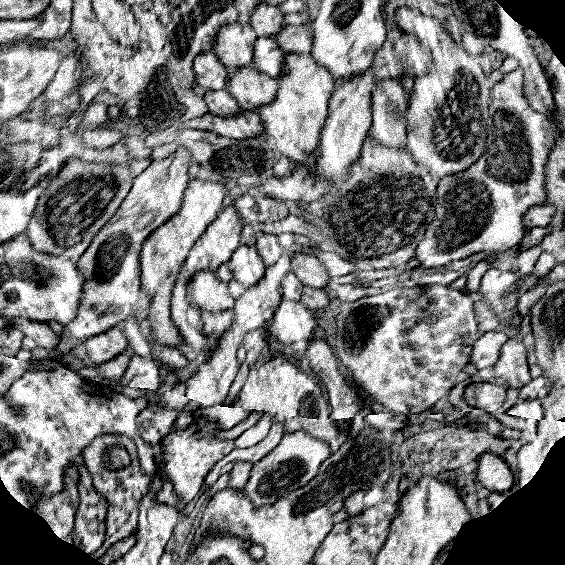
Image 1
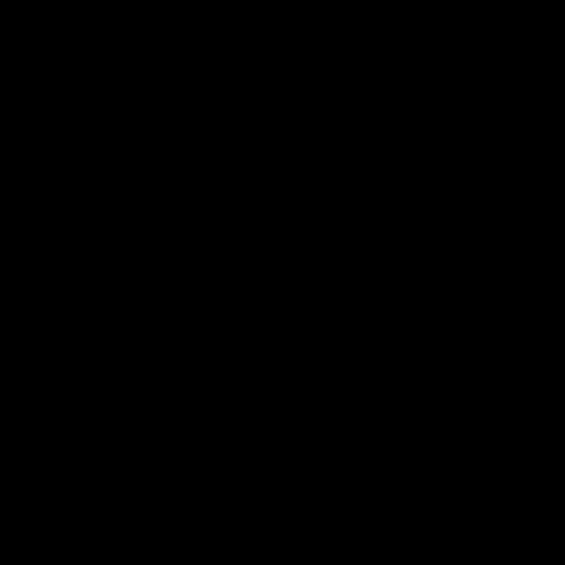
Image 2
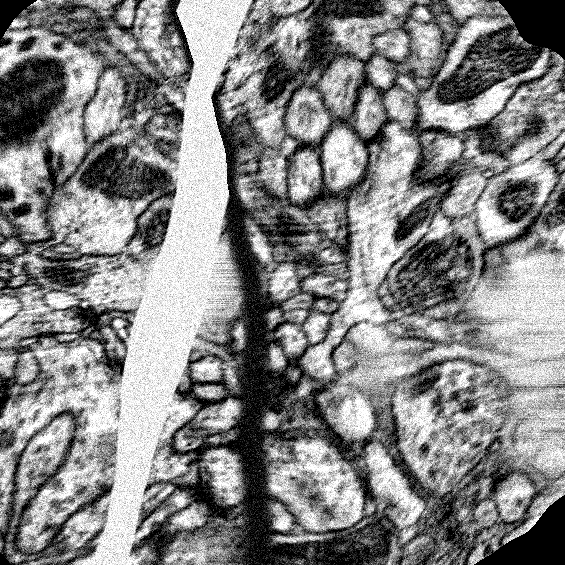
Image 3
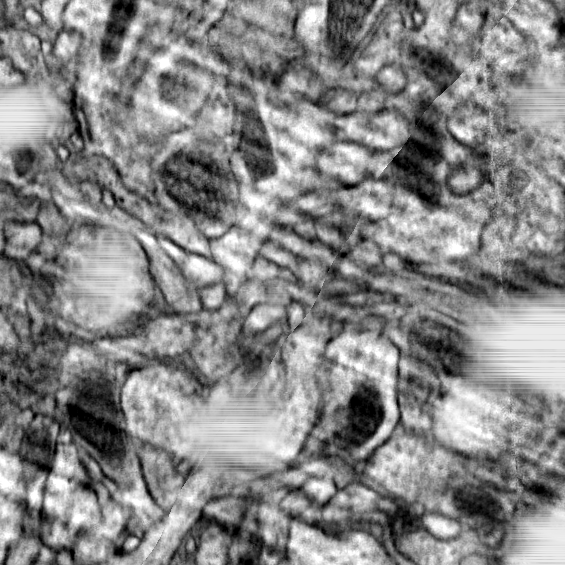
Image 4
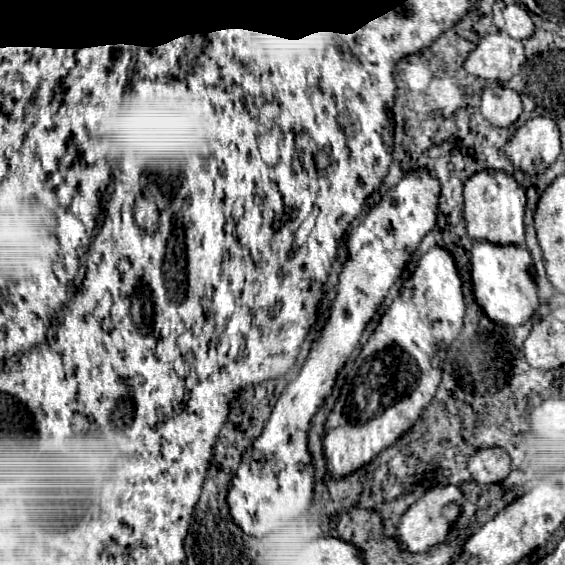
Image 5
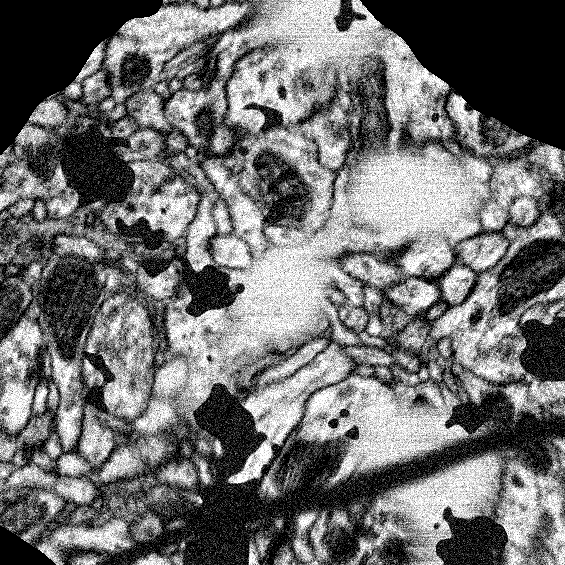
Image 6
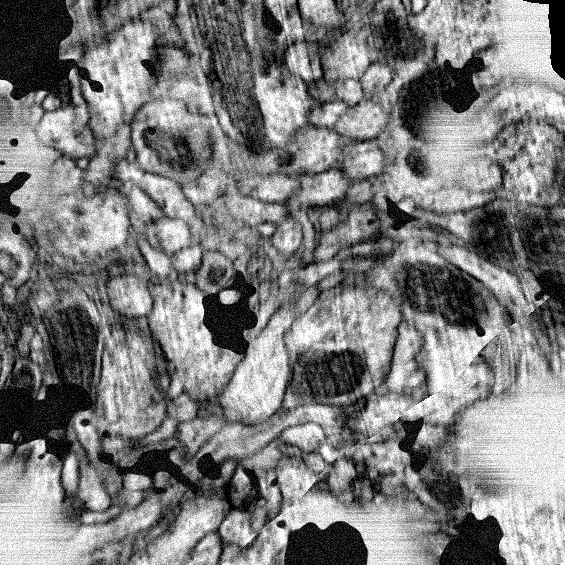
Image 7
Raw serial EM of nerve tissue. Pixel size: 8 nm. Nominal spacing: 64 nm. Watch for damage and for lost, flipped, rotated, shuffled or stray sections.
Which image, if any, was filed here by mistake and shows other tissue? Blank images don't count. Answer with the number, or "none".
5

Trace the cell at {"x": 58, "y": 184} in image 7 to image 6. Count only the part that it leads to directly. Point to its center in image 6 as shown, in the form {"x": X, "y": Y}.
{"x": 175, "y": 142}

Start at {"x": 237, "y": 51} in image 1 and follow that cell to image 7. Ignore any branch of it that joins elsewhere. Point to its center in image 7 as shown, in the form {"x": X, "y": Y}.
{"x": 361, "y": 123}

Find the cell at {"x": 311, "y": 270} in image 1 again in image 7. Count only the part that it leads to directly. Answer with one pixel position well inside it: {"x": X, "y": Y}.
{"x": 165, "y": 234}

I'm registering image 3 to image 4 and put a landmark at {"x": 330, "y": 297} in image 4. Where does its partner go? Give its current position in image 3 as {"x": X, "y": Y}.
{"x": 266, "y": 239}

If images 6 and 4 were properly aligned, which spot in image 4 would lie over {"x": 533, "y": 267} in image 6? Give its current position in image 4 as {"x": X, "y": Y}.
{"x": 412, "y": 151}

